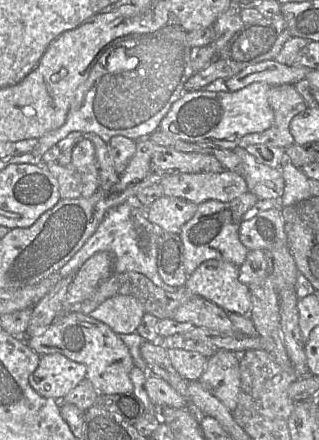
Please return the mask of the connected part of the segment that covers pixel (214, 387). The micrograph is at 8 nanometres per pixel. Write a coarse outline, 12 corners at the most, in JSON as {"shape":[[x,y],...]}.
{"shape":[[218,350],[201,385],[233,412],[241,389],[240,354]]}

